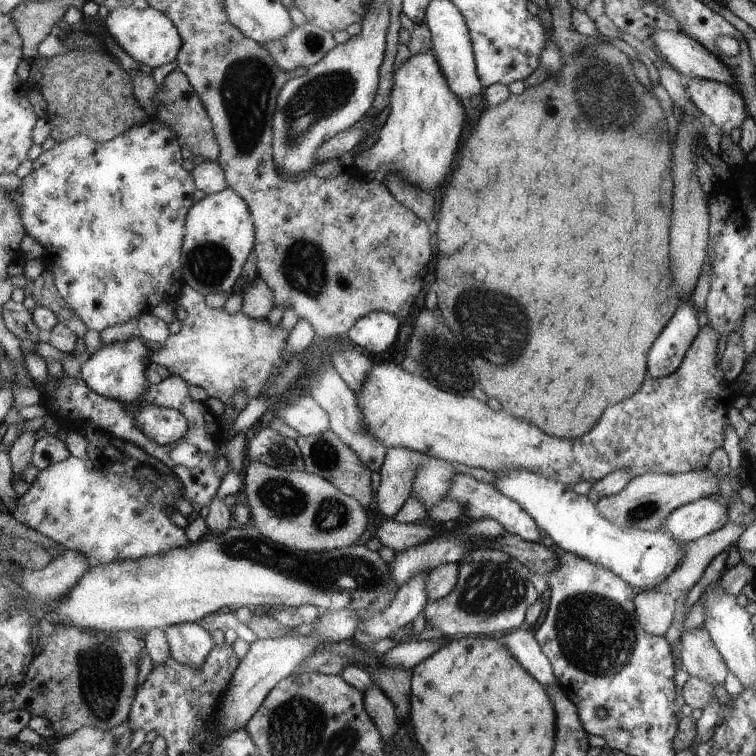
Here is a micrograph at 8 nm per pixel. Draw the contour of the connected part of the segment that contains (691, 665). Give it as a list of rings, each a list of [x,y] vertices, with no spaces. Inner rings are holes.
[[[706,628],[684,631],[680,648],[682,667],[691,677],[704,679],[712,686],[724,684],[729,668]]]

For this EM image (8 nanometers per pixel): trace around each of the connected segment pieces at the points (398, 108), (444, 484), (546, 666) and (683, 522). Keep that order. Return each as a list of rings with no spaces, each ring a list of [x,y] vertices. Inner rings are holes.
[[[431,50],[424,52],[424,54],[412,54],[404,64],[400,64],[400,66],[393,71],[393,77],[394,86],[390,92],[390,112],[388,112],[388,120],[386,120],[386,123],[377,132],[380,138],[378,138],[378,141],[369,150],[358,151],[354,155],[354,164],[366,174],[376,174],[381,178],[389,173],[397,173],[412,185],[420,186],[422,190],[424,190],[424,188],[426,188],[426,190],[436,188],[440,182],[446,180],[446,176],[448,176],[448,172],[450,172],[454,154],[456,154],[456,150],[458,150],[458,142],[460,142],[460,134],[462,134],[462,128],[464,128],[464,116],[467,116],[467,110],[464,110],[464,106],[462,106],[463,101],[449,88],[449,84],[442,73],[440,62],[438,62]]]
[[[428,457],[416,470],[411,496],[418,498],[430,511],[449,498],[452,480],[457,475],[450,462]]]
[[[530,628],[500,634],[499,640],[510,650],[510,653],[516,656],[517,662],[524,666],[532,676],[536,676],[542,685],[548,688],[560,686],[550,660],[542,653]]]
[[[703,497],[676,508],[660,530],[688,544],[725,527],[729,520],[727,509],[719,497]]]

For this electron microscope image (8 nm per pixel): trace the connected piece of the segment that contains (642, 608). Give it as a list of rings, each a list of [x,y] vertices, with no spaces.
[[[643,591],[634,600],[637,620],[646,633],[663,636],[674,619],[676,596],[659,591]]]

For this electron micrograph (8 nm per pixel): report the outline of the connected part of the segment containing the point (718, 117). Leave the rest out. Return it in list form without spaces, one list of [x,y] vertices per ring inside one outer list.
[[[690,77],[685,85],[690,101],[723,134],[742,127],[748,118],[748,108],[738,90],[718,81]]]

